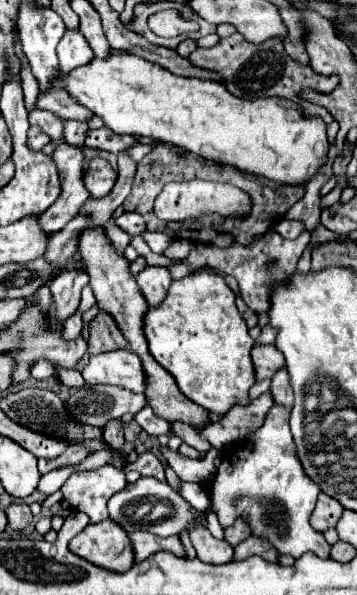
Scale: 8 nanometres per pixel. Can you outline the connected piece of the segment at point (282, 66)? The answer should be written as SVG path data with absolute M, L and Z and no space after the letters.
M235 32L233 36L227 36L227 38L219 40L217 52L207 52L207 50L191 52L189 60L191 60L193 66L217 72L221 76L221 80L227 82L225 88L237 98L255 100L255 98L279 96L279 98L287 98L287 100L293 100L293 102L301 102L301 108L305 110L307 116L319 116L319 118L323 118L323 122L327 126L333 122L333 116L325 108L321 108L317 104L309 104L309 102L297 98L297 92L303 90L303 88L313 88L313 90L319 90L319 92L327 94L339 84L337 76L321 76L321 74L313 72L313 68L301 66L299 62L295 62L285 52L281 38L265 40L261 44L251 44L239 32Z

